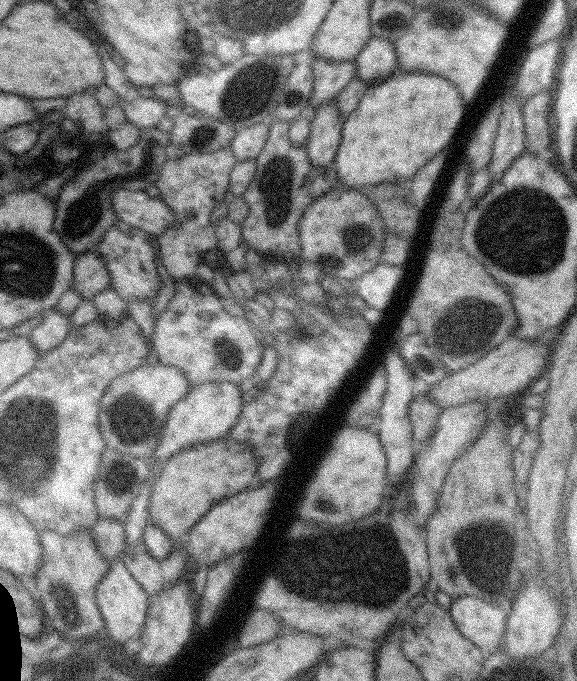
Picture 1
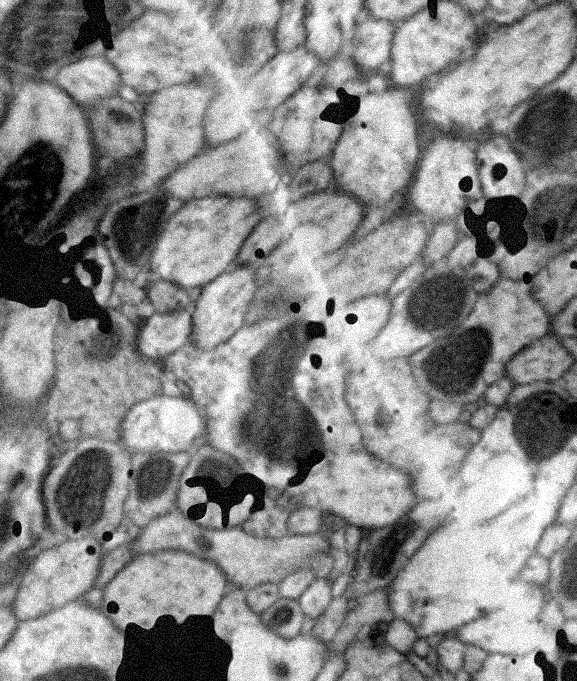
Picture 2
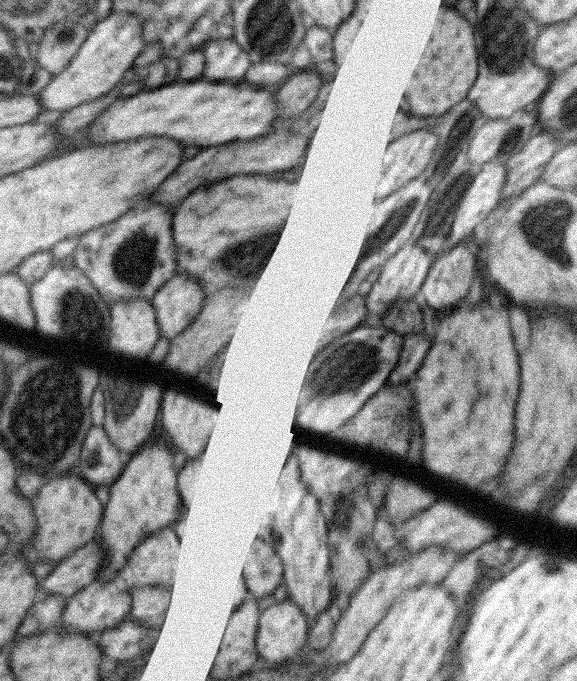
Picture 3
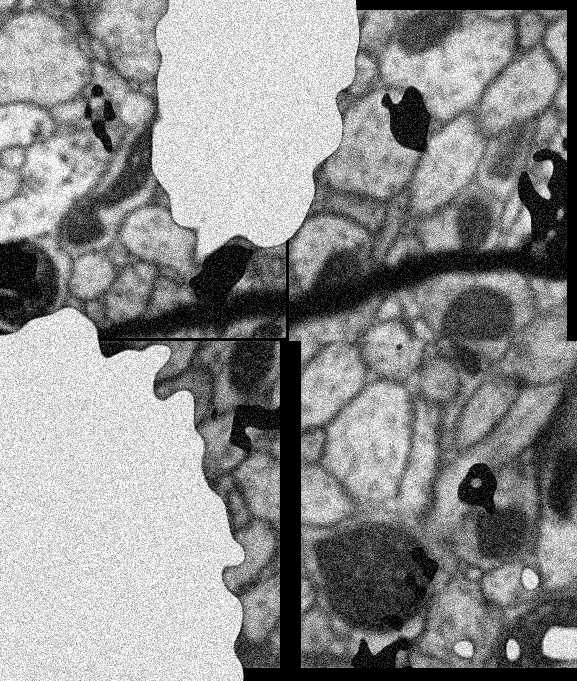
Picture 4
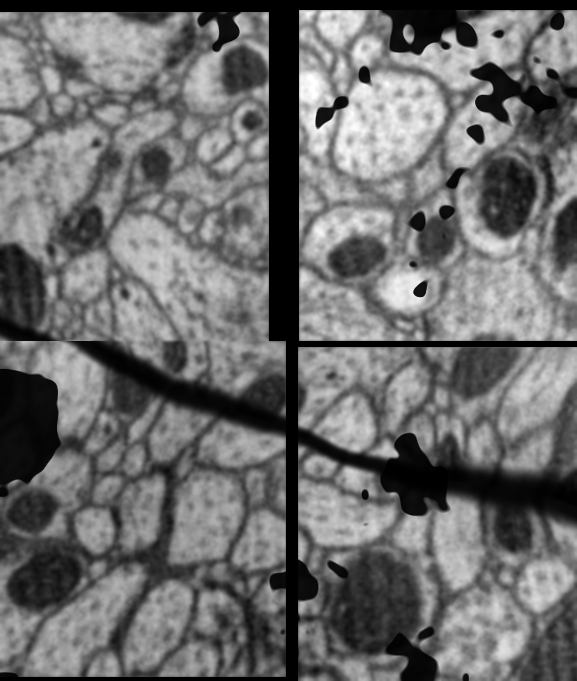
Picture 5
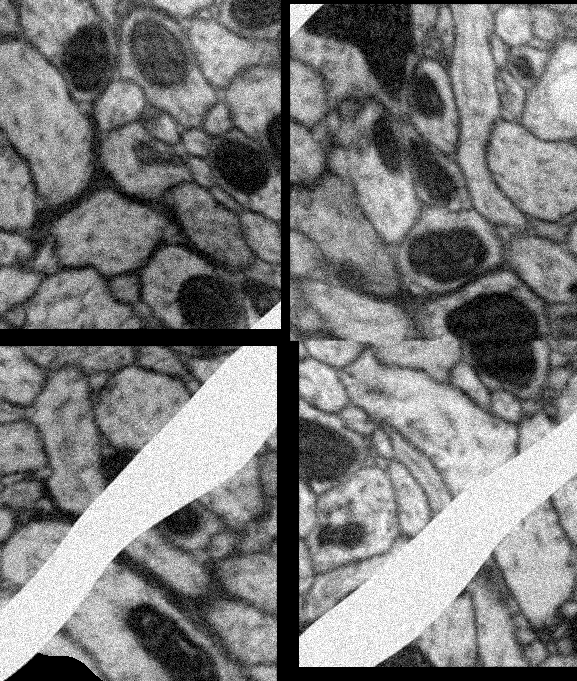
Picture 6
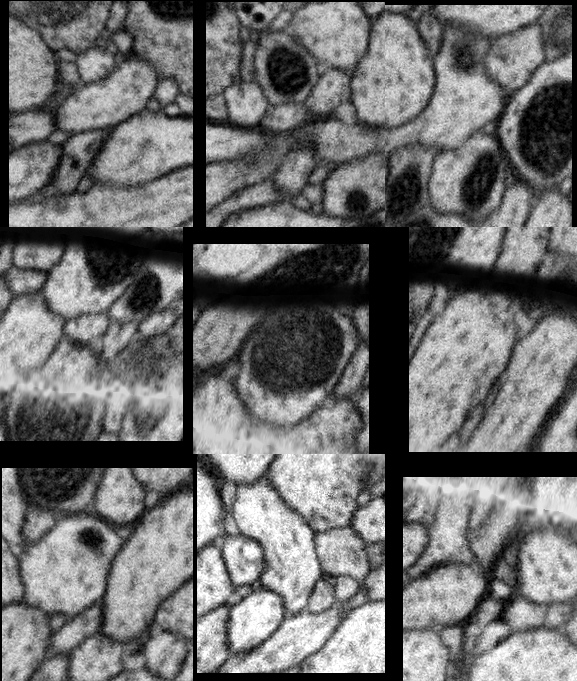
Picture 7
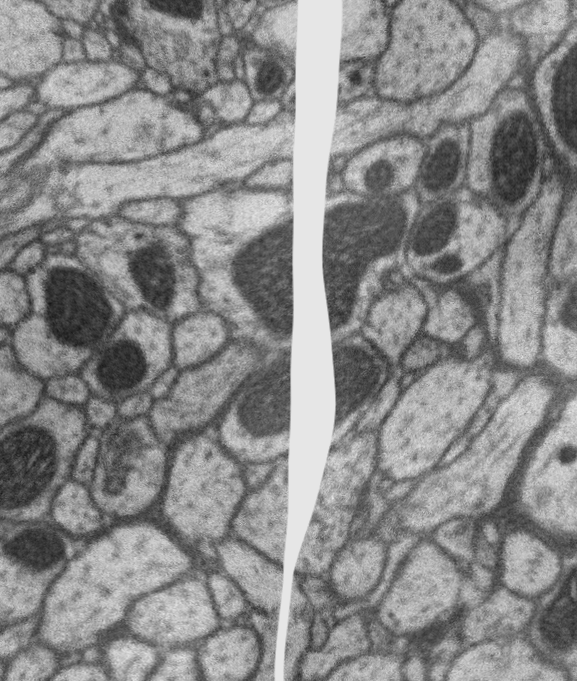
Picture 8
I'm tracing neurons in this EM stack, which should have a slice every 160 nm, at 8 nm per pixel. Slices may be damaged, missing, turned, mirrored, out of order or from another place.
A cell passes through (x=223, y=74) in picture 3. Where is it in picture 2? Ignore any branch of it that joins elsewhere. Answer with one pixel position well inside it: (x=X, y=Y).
(x=315, y=601)

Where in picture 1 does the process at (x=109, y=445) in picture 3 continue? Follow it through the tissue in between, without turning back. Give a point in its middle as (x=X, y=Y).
(x=124, y=606)

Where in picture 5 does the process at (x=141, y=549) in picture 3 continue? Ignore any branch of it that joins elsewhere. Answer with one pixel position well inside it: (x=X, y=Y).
(x=159, y=624)

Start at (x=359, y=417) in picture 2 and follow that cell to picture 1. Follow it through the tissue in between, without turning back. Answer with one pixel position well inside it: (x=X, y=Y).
(x=203, y=339)

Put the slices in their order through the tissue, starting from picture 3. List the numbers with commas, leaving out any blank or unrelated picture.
3, 7, 8, 6, 2, 5, 4, 1

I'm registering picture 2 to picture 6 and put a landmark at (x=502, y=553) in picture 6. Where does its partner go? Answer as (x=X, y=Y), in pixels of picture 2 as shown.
(x=431, y=549)

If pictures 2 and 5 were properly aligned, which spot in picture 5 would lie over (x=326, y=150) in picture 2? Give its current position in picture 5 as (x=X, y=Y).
(x=255, y=493)

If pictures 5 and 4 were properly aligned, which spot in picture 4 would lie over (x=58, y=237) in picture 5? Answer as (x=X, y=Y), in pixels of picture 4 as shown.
(x=77, y=228)

